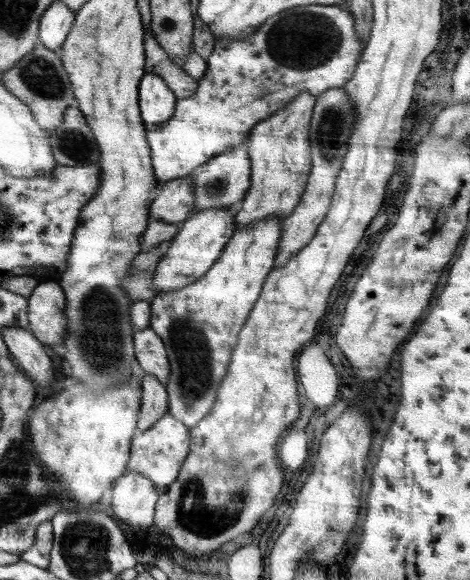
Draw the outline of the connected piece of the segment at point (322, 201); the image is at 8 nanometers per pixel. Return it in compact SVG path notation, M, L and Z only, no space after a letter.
M332 87L316 97L308 136L312 159L311 172L301 200L293 212L282 220L281 238L274 267L289 263L293 255L309 244L309 241L316 235L318 226L326 217L332 204L337 176L349 149L349 138L357 124L354 107L344 87Z

